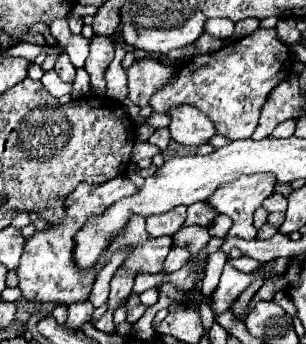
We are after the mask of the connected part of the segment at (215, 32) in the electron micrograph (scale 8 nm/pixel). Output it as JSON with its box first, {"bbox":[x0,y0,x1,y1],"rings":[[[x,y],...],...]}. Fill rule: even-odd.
{"bbox":[205,18,235,40],"rings":[[[209,18],[205,22],[205,32],[215,38],[221,38],[221,40],[231,38],[233,28],[235,28],[235,24],[231,20],[223,20],[223,18]]]}

